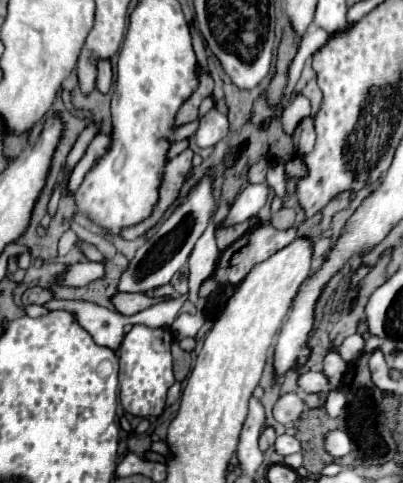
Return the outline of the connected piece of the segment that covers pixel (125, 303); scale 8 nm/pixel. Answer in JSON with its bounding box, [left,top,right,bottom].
[113,292,171,316]

